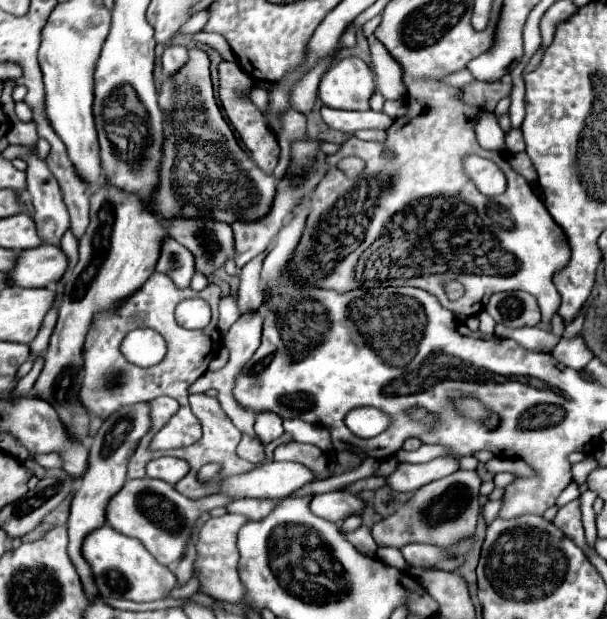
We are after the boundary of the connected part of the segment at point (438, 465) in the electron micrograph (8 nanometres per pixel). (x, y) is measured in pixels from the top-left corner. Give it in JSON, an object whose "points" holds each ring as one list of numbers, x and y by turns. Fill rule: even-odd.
{"points":[[439,457,429,463,399,463,399,467,385,477,387,485,395,491,413,493,423,485,457,471,457,461,453,457]]}

